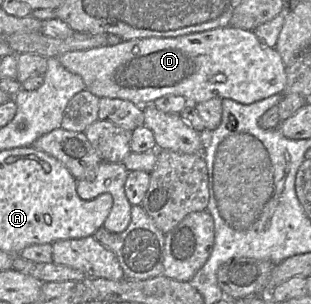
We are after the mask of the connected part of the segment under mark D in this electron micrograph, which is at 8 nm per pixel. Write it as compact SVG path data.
M232 26L219 27L203 32L191 33L177 37L146 37L141 39L121 41L116 45L97 47L88 50L69 51L58 56L58 59L64 68L80 76L84 81L86 87L85 89L90 91L95 96L99 98L129 100L139 106L152 104L156 99L168 95L183 96L188 100L189 103L192 104L197 104L214 98L232 99L242 104L252 104L274 94L284 95L287 82L286 67L277 50L267 46L254 34L253 30L240 29Z

